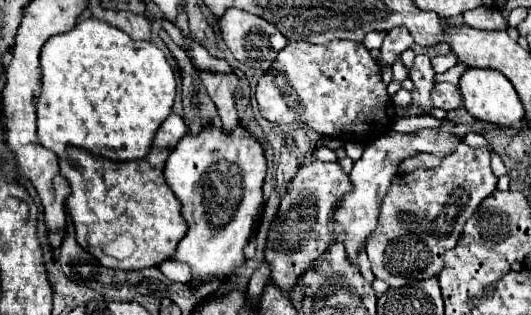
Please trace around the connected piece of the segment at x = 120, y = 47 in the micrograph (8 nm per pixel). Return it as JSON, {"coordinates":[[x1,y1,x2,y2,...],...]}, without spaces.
{"coordinates":[[86,19,68,33,52,37,40,53,42,93,38,97,38,139,58,157,66,157,66,145,88,149,112,161,142,159,162,121,172,113,176,77,162,49,152,41,136,41,128,33,100,19]]}

